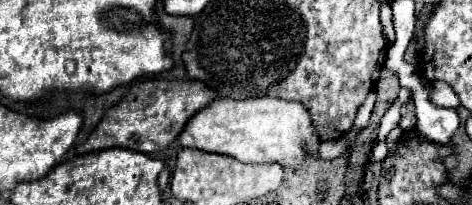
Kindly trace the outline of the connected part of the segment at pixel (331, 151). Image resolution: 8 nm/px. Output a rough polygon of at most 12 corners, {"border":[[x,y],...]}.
{"border":[[347,136],[339,142],[321,142],[317,158],[335,160],[347,148]]}

